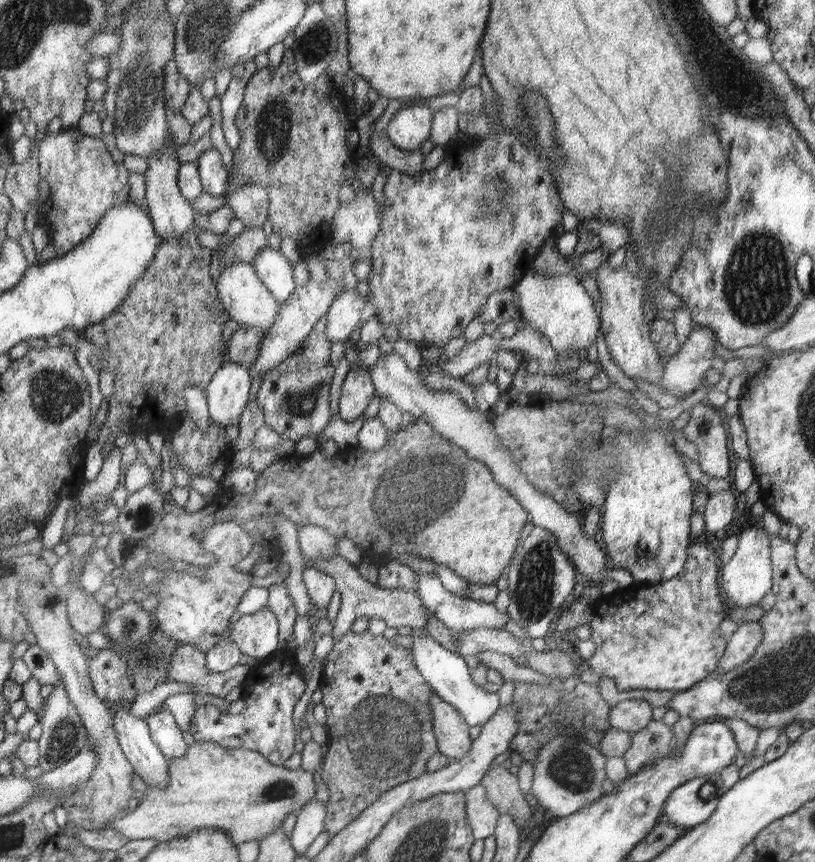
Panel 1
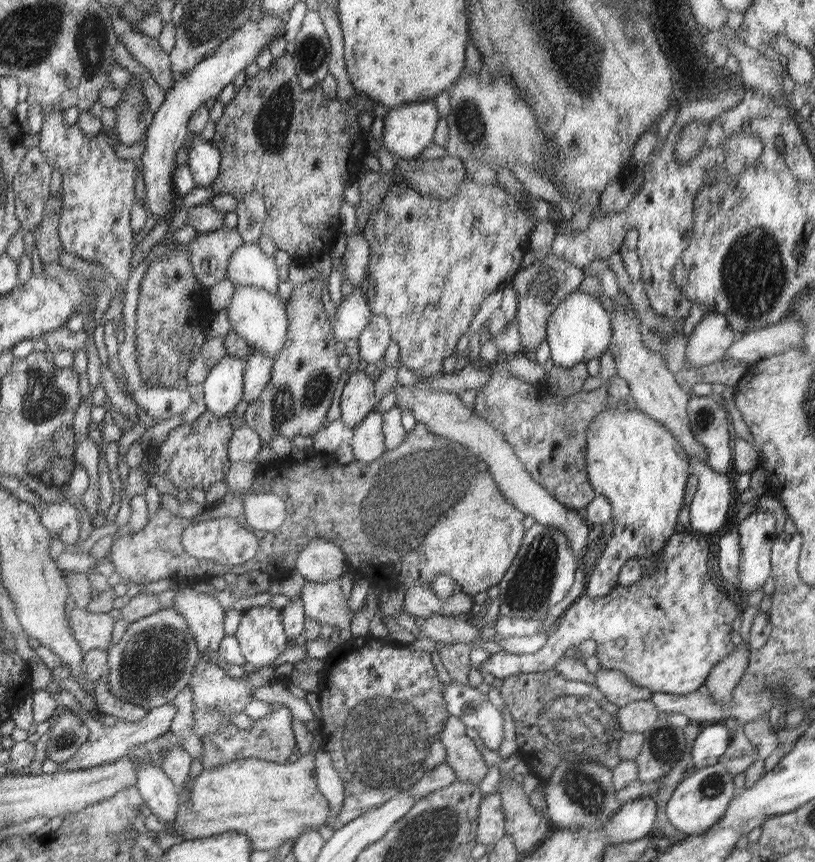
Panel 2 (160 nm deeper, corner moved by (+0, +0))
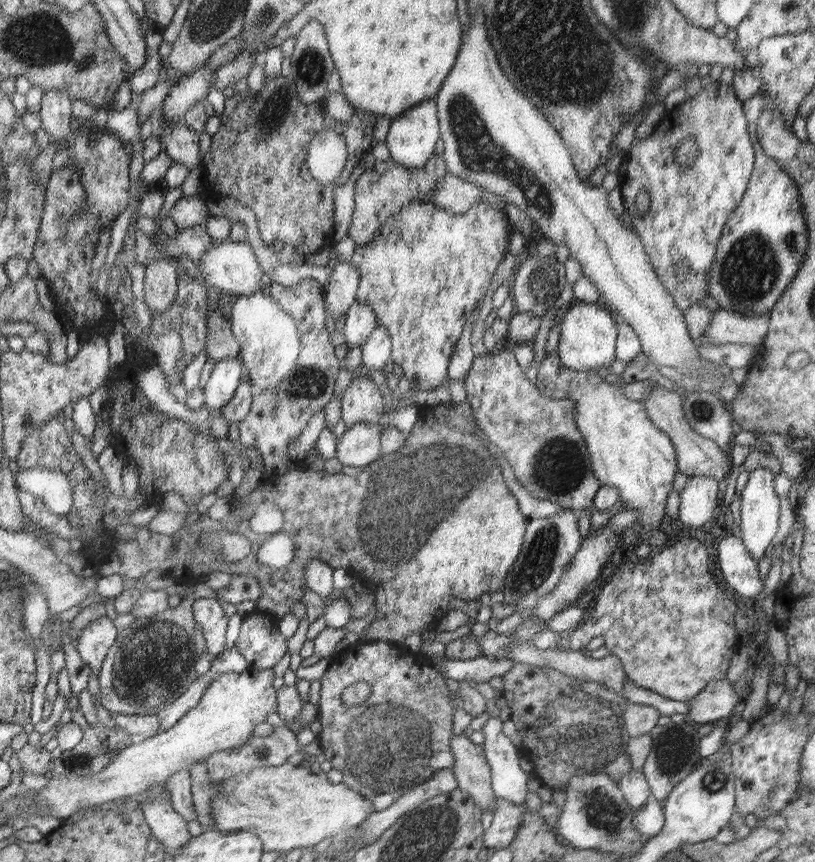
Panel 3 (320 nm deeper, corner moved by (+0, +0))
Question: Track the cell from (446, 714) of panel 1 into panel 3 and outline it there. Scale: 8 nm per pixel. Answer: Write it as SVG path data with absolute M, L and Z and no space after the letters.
M456 736L450 742L450 750L456 756L452 768L457 788L466 791L482 810L494 812L497 797L492 787L492 767L489 765L485 748L473 744L466 736Z

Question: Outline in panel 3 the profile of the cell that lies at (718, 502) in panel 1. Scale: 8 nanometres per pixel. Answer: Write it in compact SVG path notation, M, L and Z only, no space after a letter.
M692 476L680 491L677 520L691 528L704 527L717 515L723 486L716 479L706 476Z

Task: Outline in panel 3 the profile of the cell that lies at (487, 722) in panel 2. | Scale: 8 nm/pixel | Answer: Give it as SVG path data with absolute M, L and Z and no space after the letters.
M491 716L482 729L485 735L482 746L492 767L493 791L497 798L524 806L530 774L520 767L521 753L516 752L518 748L506 738L502 729L502 720Z

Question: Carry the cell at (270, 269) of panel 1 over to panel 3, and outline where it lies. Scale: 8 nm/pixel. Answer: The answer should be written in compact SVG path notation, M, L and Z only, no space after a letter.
M229 240L212 242L212 246L204 254L199 268L206 283L224 293L239 296L251 295L258 292L258 290L262 291L261 278L264 272L248 242Z

